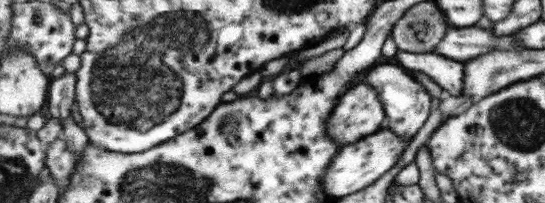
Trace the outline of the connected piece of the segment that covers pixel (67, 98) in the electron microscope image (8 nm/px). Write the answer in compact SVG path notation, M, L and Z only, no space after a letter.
M65 71L58 79L52 79L49 99L46 104L47 118L66 122L70 110L76 105L77 78L75 73Z

